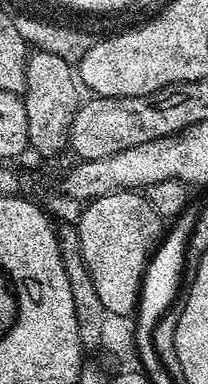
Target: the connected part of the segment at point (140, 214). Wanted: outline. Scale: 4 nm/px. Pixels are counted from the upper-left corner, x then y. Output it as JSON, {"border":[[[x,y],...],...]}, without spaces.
{"border":[[[119,190],[113,194],[101,194],[93,198],[83,207],[80,222],[75,223],[76,231],[82,244],[82,256],[86,260],[86,268],[90,272],[90,280],[94,280],[94,288],[98,292],[98,300],[108,309],[109,315],[124,318],[135,315],[140,302],[140,286],[143,284],[144,270],[149,258],[162,238],[162,219],[154,208],[144,199],[143,193],[134,190]]]}

